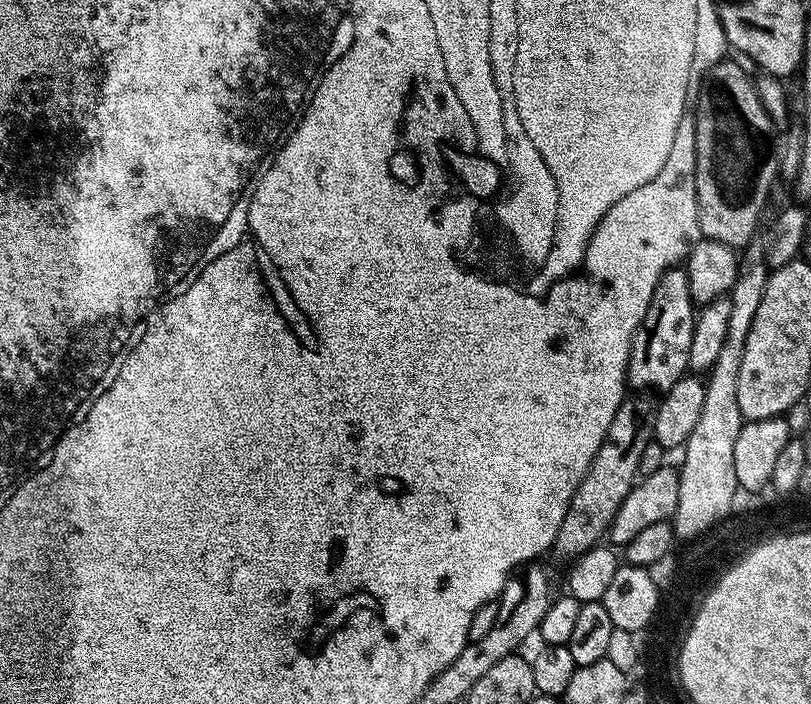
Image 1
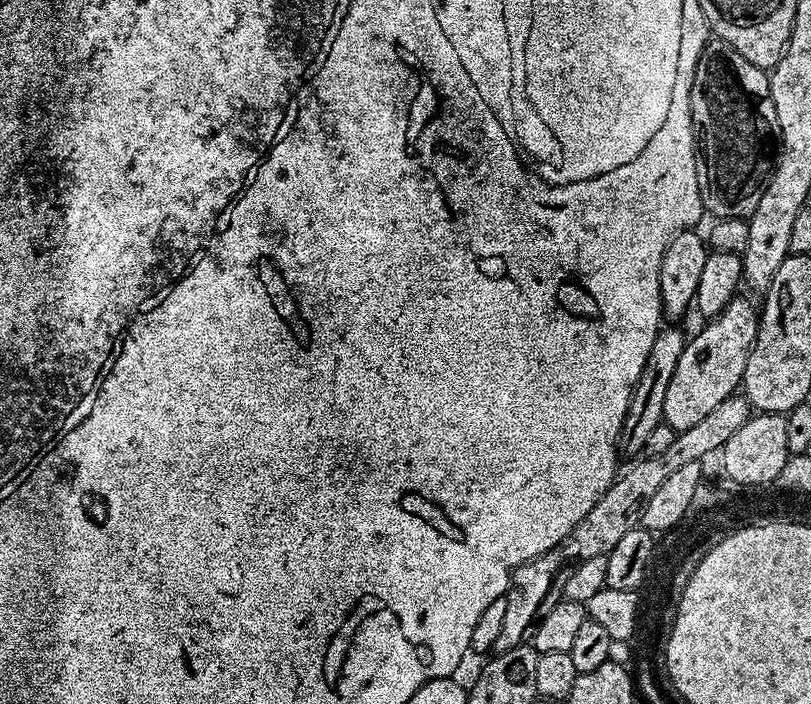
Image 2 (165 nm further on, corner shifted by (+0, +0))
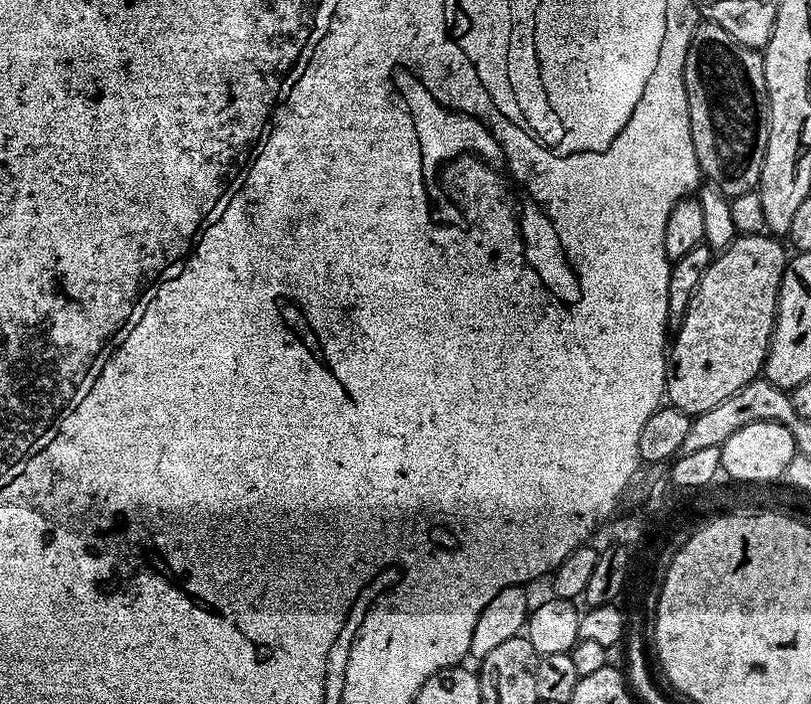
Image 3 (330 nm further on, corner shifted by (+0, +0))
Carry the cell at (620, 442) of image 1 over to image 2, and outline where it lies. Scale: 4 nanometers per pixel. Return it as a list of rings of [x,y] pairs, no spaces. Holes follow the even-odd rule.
[[[680,326],[661,327],[660,333],[654,338],[654,346],[650,346],[646,366],[642,366],[642,374],[638,374],[638,382],[632,391],[630,406],[626,410],[626,418],[622,422],[622,430],[616,443],[617,453],[621,457],[639,457],[643,453],[650,432],[663,421],[662,402],[666,402],[666,389],[674,378],[674,369],[678,367],[678,358],[682,358],[682,350],[686,343],[683,330],[676,327]]]

